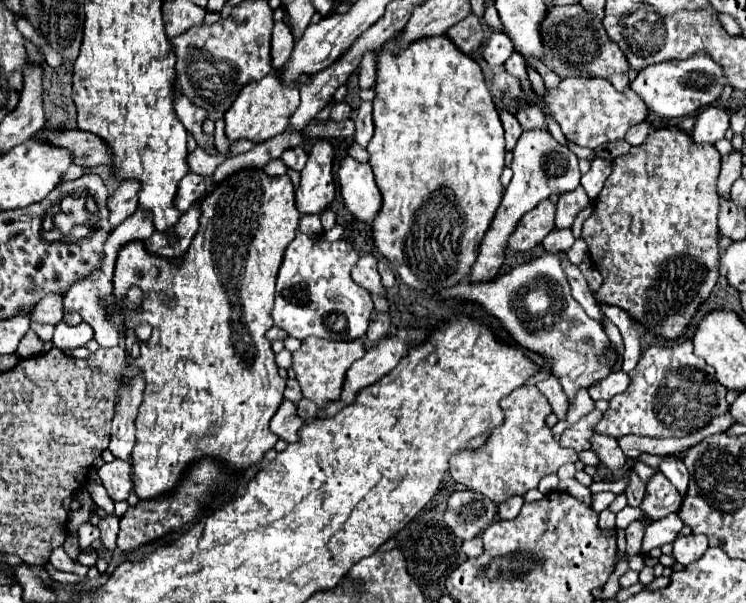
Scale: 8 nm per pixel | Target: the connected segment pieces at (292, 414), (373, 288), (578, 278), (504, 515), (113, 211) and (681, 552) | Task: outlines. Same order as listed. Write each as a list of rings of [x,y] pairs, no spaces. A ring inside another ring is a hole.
[[[283,399],[283,403],[279,405],[277,413],[271,419],[271,431],[287,441],[287,443],[295,443],[299,441],[299,429],[303,425],[303,419],[297,415],[297,403]]]
[[[365,255],[359,257],[359,261],[355,263],[355,267],[351,269],[351,277],[357,285],[361,285],[363,289],[371,291],[371,293],[379,293],[385,295],[383,285],[381,285],[381,277],[377,271],[377,259],[373,255]]]
[[[559,253],[561,261],[563,261],[563,267],[565,267],[565,273],[567,273],[567,279],[569,279],[569,285],[571,285],[571,293],[573,293],[573,299],[585,309],[585,313],[589,317],[593,317],[595,321],[603,321],[603,311],[601,307],[597,305],[595,297],[593,297],[593,291],[589,289],[585,277],[581,275],[581,271],[569,263],[569,259],[565,257],[565,253]]]
[[[511,497],[503,505],[499,505],[499,519],[515,519],[523,507],[523,497]]]
[[[123,181],[119,185],[119,189],[113,195],[109,195],[107,209],[109,209],[109,225],[111,225],[109,229],[111,231],[137,211],[135,189],[139,189],[139,185],[135,185],[135,181]]]
[[[687,535],[687,537],[677,537],[673,541],[673,557],[677,563],[681,565],[689,565],[695,563],[697,559],[701,559],[701,555],[707,551],[707,537],[703,535]]]

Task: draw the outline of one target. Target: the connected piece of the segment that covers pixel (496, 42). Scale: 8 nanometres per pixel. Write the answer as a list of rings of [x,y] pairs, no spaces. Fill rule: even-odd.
[[[493,33],[485,47],[481,49],[481,57],[489,63],[489,67],[493,69],[499,69],[503,67],[503,63],[511,57],[511,53],[515,51],[513,47],[513,41],[505,35],[505,33]]]

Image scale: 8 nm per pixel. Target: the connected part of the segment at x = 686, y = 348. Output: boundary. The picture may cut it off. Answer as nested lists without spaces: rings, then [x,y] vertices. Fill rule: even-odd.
[[[671,341],[649,347],[629,377],[631,383],[627,391],[609,401],[609,409],[597,423],[595,433],[609,437],[683,437],[683,433],[701,429],[711,417],[723,415],[729,409],[725,401],[727,389],[715,381],[713,369],[693,353],[691,341]],[[667,375],[677,375],[681,381],[677,389],[671,389],[663,397],[661,393],[667,387]]]

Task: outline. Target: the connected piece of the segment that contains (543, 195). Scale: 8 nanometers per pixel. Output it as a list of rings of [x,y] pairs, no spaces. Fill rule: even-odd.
[[[533,129],[531,133],[523,133],[517,141],[517,147],[513,151],[513,179],[503,195],[503,201],[495,213],[495,219],[491,221],[491,227],[487,229],[483,241],[479,243],[479,255],[477,261],[471,269],[471,277],[469,283],[489,283],[493,281],[499,271],[501,265],[505,261],[505,249],[507,249],[507,239],[509,235],[515,231],[519,217],[523,217],[527,211],[535,209],[537,203],[541,203],[543,199],[547,199],[551,193],[565,193],[571,191],[575,187],[579,187],[579,165],[577,165],[577,157],[571,149],[561,147],[551,133],[539,133],[539,129]]]

